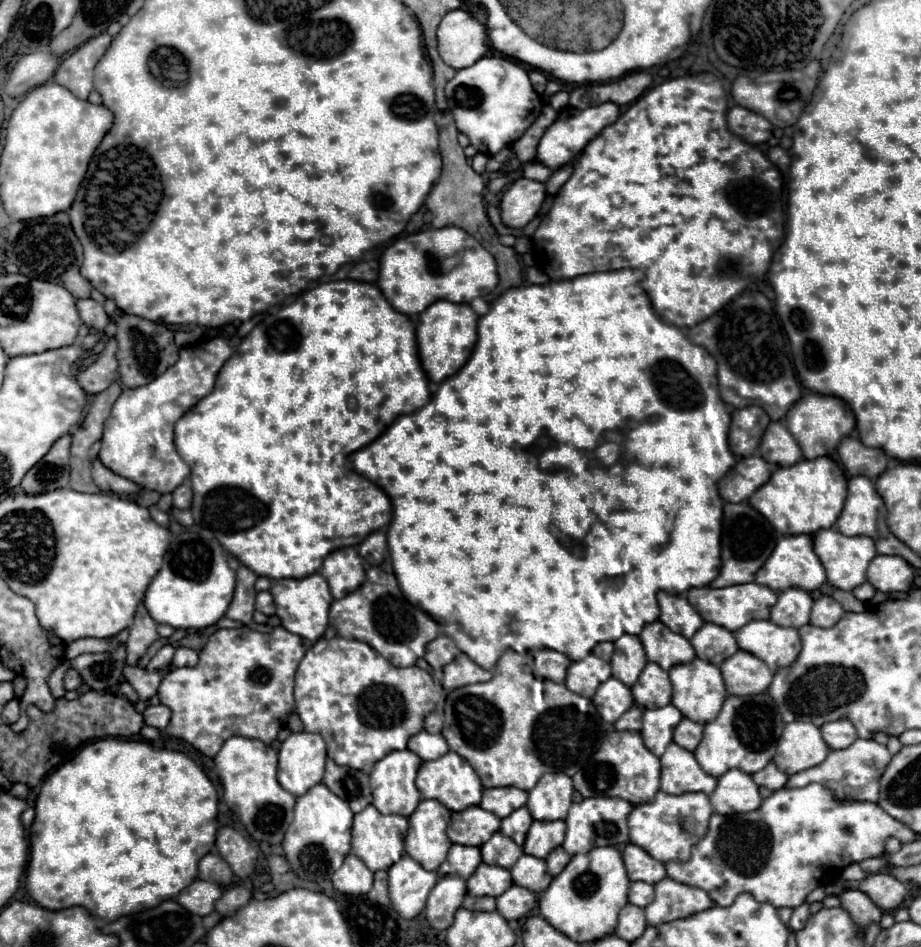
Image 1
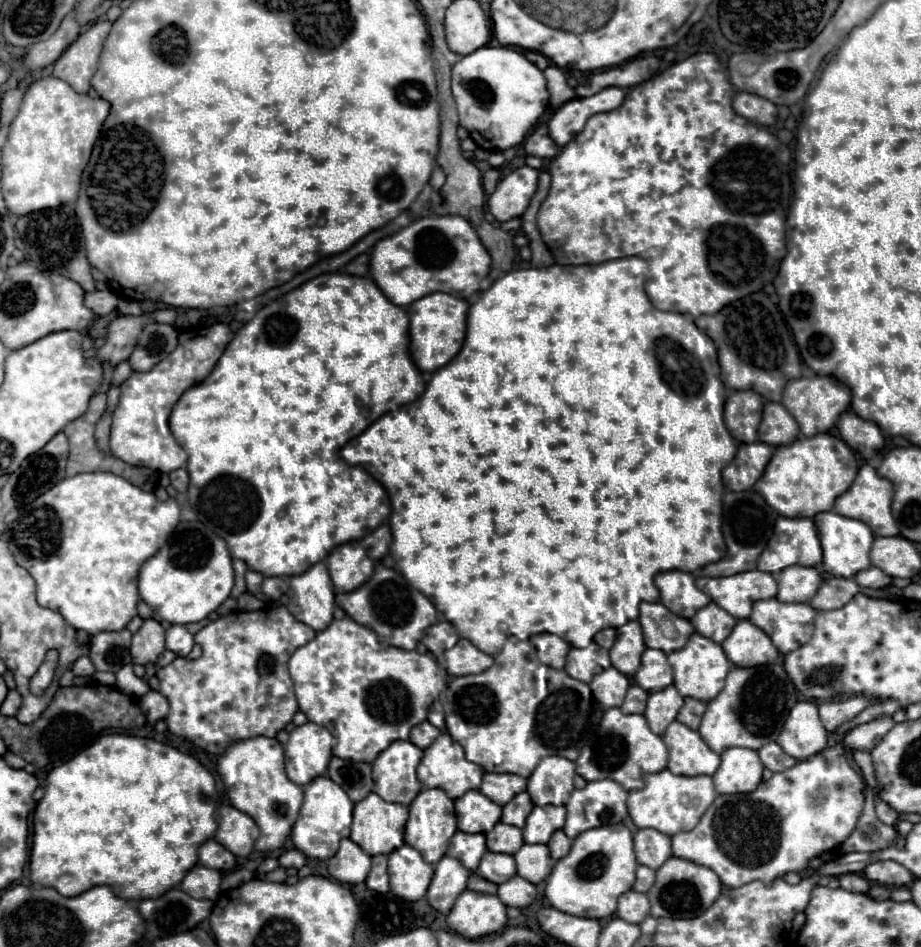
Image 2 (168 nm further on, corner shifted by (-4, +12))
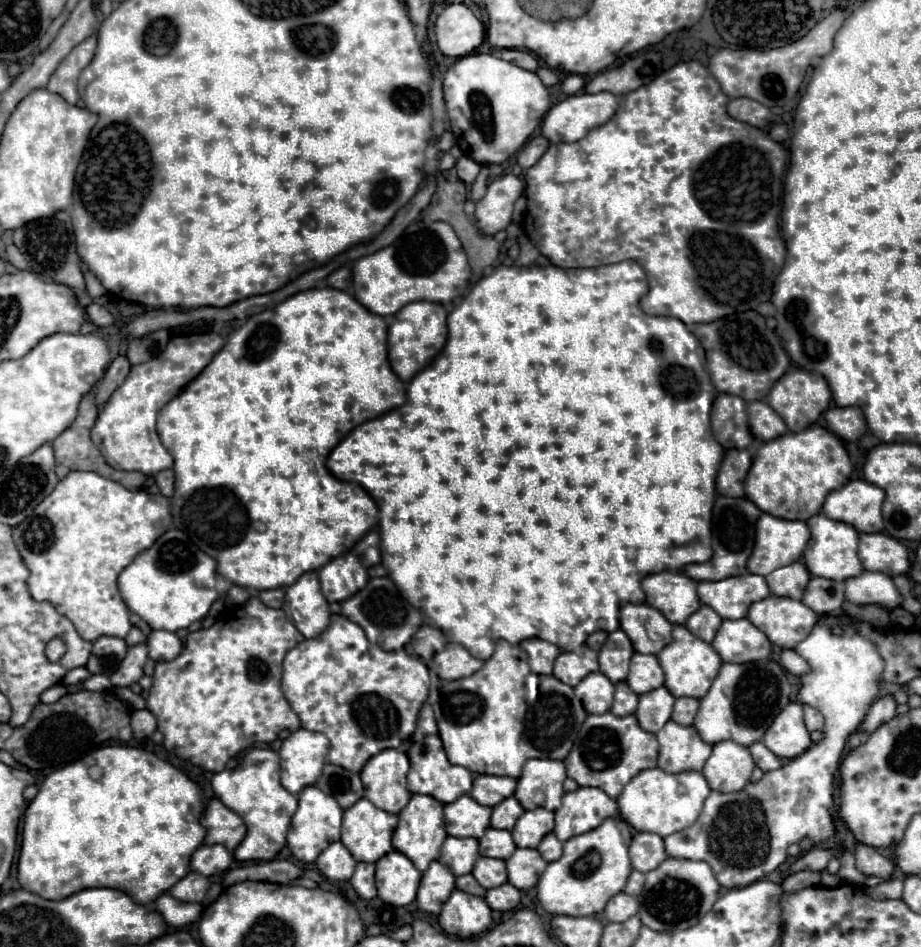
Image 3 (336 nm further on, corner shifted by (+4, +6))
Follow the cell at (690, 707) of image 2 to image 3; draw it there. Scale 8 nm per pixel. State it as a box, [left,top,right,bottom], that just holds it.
[672,698,698,726]

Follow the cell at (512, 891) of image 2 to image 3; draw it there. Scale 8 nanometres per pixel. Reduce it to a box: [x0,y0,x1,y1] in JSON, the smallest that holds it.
[486,884,520,912]

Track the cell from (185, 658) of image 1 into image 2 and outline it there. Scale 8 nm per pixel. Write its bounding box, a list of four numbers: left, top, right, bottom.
[164,626,194,656]

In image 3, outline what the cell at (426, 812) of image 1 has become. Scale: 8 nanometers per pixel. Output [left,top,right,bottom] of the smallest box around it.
[392,794,446,872]

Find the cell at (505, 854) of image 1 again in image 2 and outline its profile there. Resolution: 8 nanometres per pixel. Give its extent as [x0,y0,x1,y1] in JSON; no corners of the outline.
[486,822,522,854]

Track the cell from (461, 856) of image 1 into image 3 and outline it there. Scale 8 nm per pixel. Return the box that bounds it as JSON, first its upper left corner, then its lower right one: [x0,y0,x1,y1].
[438,836,478,876]

